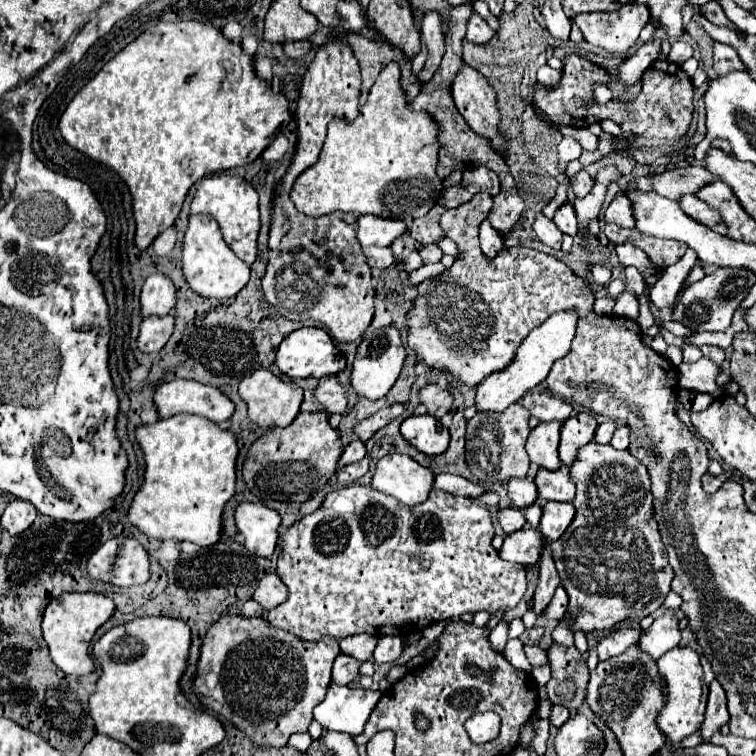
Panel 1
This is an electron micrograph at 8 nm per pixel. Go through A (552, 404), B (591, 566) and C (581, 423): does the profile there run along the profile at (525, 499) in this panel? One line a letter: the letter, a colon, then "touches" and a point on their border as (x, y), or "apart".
A: apart
B: apart
C: apart

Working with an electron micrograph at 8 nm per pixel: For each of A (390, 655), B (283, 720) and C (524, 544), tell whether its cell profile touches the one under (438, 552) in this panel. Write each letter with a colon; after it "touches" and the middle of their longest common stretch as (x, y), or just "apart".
A: touches (390, 635)
B: touches (299, 636)
C: touches (509, 561)

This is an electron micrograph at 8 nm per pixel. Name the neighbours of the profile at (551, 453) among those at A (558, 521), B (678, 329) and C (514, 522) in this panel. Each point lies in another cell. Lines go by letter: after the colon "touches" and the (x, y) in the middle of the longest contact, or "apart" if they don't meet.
A: apart
B: apart
C: apart

